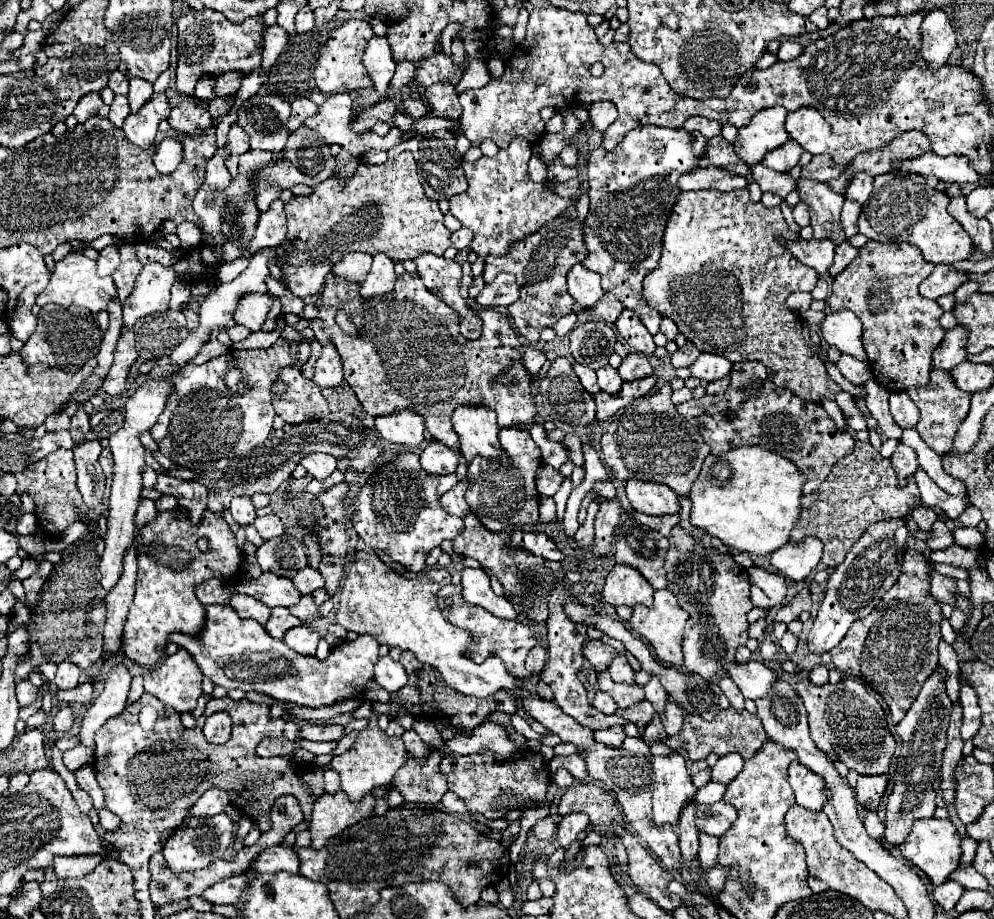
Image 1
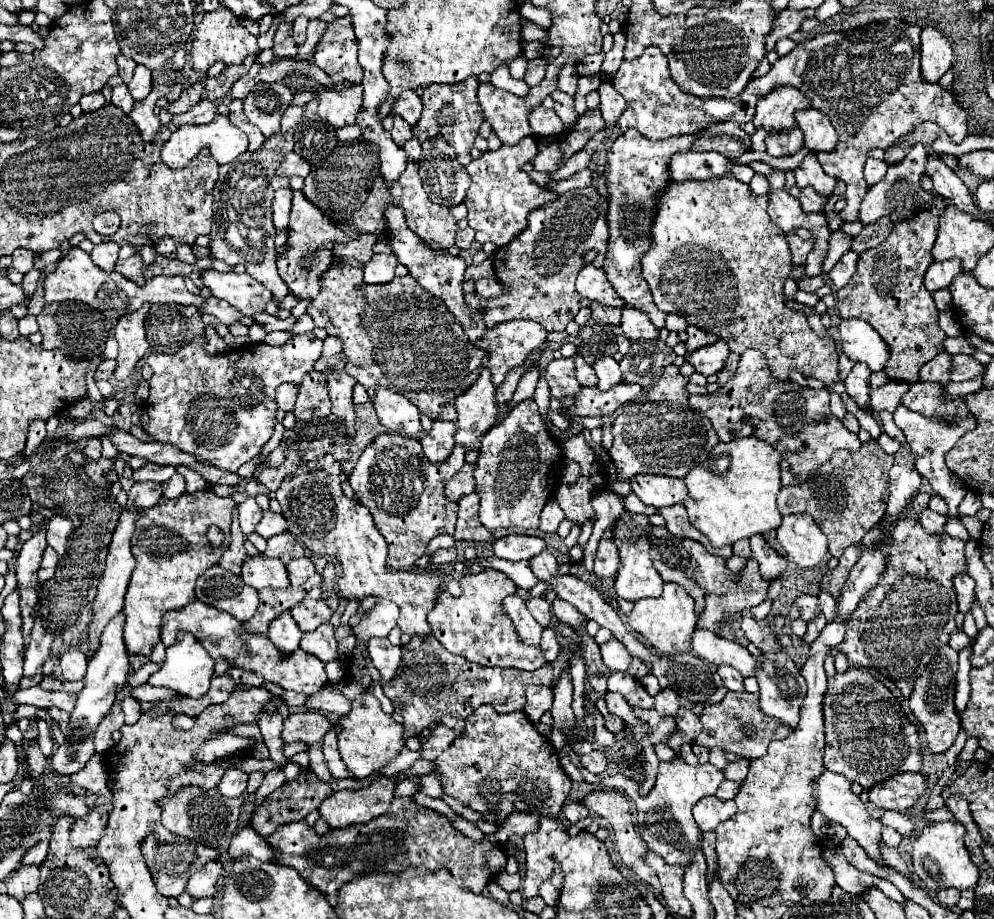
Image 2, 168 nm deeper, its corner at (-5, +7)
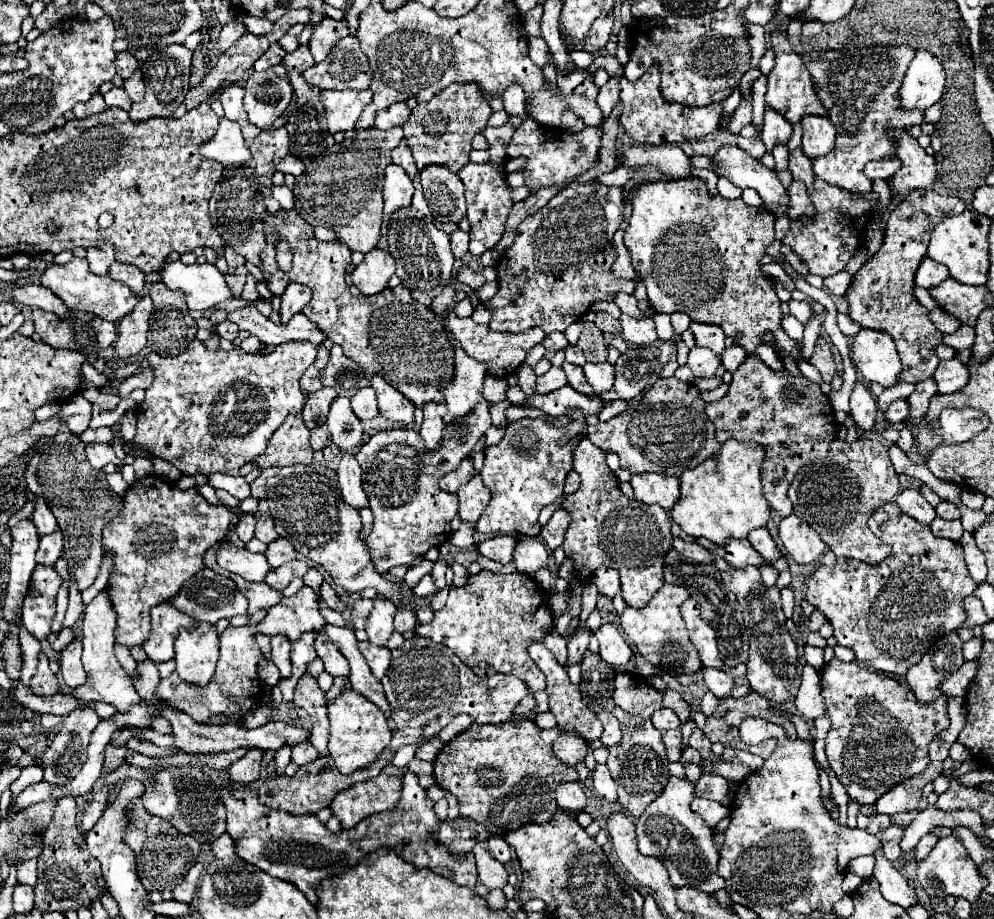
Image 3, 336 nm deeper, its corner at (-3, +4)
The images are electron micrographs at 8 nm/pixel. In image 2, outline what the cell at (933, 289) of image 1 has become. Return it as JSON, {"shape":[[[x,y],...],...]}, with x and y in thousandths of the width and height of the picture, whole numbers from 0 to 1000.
{"shape":[[[939,284],[931,297],[931,312],[933,317],[943,317],[955,312],[957,304],[969,295],[965,284]]]}

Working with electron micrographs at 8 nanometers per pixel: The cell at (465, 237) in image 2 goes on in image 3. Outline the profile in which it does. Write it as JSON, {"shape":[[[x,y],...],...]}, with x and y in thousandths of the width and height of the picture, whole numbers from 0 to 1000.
{"shape":[[[460,250],[454,255],[454,272],[456,272],[456,279],[460,283],[470,276],[470,268],[472,268],[472,255],[470,252]]]}

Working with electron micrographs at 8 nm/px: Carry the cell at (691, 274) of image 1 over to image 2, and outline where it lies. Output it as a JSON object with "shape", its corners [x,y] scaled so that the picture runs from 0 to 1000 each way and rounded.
{"shape":[[[731,190],[731,193],[719,193],[719,195],[711,195],[711,197],[687,197],[687,199],[673,199],[667,208],[663,208],[663,214],[661,214],[661,234],[659,234],[659,240],[655,245],[655,271],[645,280],[645,291],[647,291],[647,301],[649,306],[653,308],[655,312],[655,319],[657,319],[657,328],[659,332],[669,338],[669,341],[681,341],[685,345],[691,347],[693,354],[699,354],[711,362],[719,362],[723,365],[727,371],[731,371],[733,380],[739,382],[739,384],[749,384],[749,380],[764,380],[772,393],[774,393],[774,402],[778,404],[778,408],[782,412],[792,412],[794,410],[794,404],[806,404],[808,408],[814,408],[814,410],[820,410],[824,415],[828,415],[830,419],[834,417],[842,417],[846,415],[844,408],[842,408],[842,380],[840,380],[840,373],[834,373],[832,367],[822,367],[816,358],[816,354],[812,351],[812,345],[804,338],[796,338],[790,334],[790,328],[788,328],[788,310],[790,310],[790,304],[792,301],[798,301],[798,304],[804,304],[804,301],[810,301],[810,291],[804,291],[800,293],[798,286],[796,286],[796,275],[794,275],[794,267],[792,267],[792,260],[790,256],[786,254],[786,249],[782,245],[776,243],[774,234],[772,234],[772,212],[766,212],[766,214],[760,214],[756,208],[754,208],[754,201],[747,201],[743,199],[739,193]]]}

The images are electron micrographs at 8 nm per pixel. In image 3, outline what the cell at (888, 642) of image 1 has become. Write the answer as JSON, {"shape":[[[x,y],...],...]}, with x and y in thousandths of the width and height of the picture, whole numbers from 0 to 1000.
{"shape":[[[892,546],[882,553],[874,564],[874,575],[892,594],[896,594],[896,603],[886,614],[870,614],[858,607],[842,607],[842,614],[838,618],[822,618],[812,635],[812,655],[816,655],[832,670],[832,675],[840,683],[838,692],[842,694],[842,701],[856,705],[862,720],[878,729],[894,731],[908,738],[912,729],[923,723],[923,718],[927,718],[927,714],[939,703],[939,696],[943,696],[943,692],[951,692],[967,683],[971,675],[967,653],[969,649],[979,646],[983,638],[975,627],[967,592],[939,583],[933,570],[910,561],[910,557],[906,557],[900,546]]]}

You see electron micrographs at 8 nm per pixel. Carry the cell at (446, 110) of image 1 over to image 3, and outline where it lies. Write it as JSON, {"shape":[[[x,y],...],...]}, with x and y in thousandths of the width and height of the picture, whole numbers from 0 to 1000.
{"shape":[[[456,90],[438,102],[436,109],[420,113],[405,137],[407,152],[415,163],[420,183],[426,185],[432,178],[446,178],[456,187],[462,187],[472,176],[474,150],[490,137],[494,124],[496,120],[488,111],[488,107],[484,104],[484,96],[480,96],[478,90]]]}

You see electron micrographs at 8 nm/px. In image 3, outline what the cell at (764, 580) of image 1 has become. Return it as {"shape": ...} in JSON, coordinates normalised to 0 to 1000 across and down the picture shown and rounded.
{"shape":[[[762,575],[762,577],[758,577],[758,579],[752,583],[752,588],[754,588],[756,594],[770,607],[772,614],[778,614],[778,612],[782,612],[782,609],[786,607],[786,601],[782,598],[782,594],[780,594],[778,585],[774,583],[772,575]]]}

